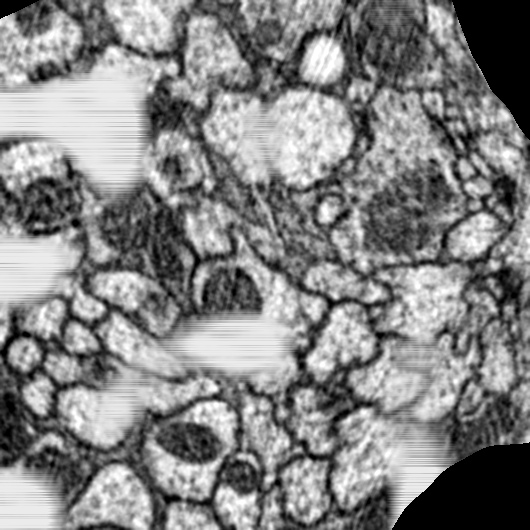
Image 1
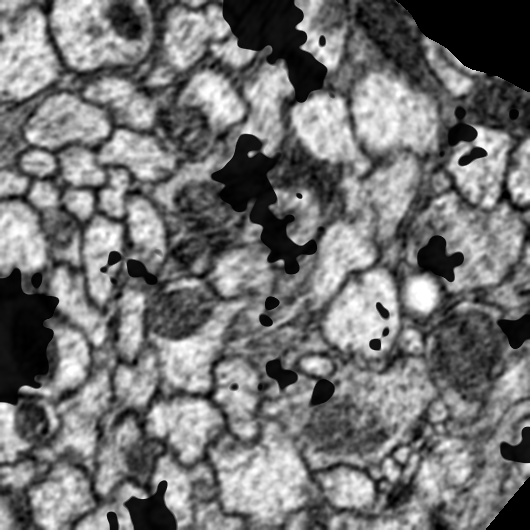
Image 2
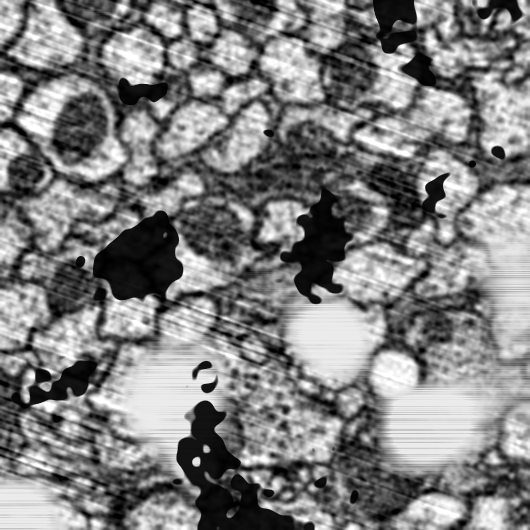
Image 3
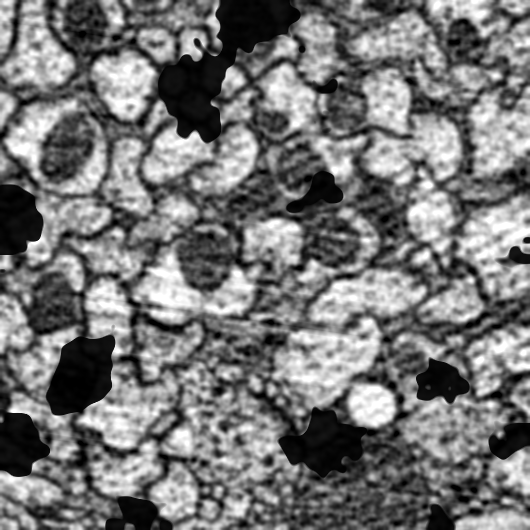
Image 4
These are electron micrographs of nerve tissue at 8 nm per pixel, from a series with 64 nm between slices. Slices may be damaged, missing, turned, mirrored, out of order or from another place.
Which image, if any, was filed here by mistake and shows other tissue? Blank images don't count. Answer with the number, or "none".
none

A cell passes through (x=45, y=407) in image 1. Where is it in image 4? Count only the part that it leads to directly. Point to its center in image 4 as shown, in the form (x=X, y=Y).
(x=161, y=45)

